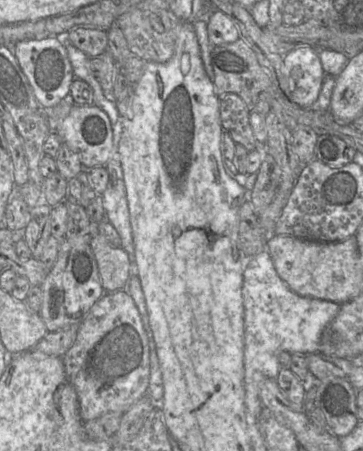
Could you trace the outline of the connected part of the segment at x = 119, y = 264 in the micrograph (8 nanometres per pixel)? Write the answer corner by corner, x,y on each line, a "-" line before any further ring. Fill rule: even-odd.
95,226
88,240
97,262
103,289
106,293
123,290
131,276
127,252
123,248
111,247
96,232

